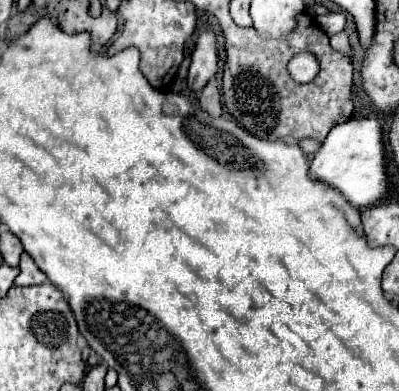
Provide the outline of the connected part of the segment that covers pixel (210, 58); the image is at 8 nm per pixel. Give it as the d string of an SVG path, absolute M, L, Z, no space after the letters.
M204 27L198 35L196 49L192 53L192 63L188 71L188 87L196 93L216 75L218 69L218 51L216 51L216 33L212 27Z

